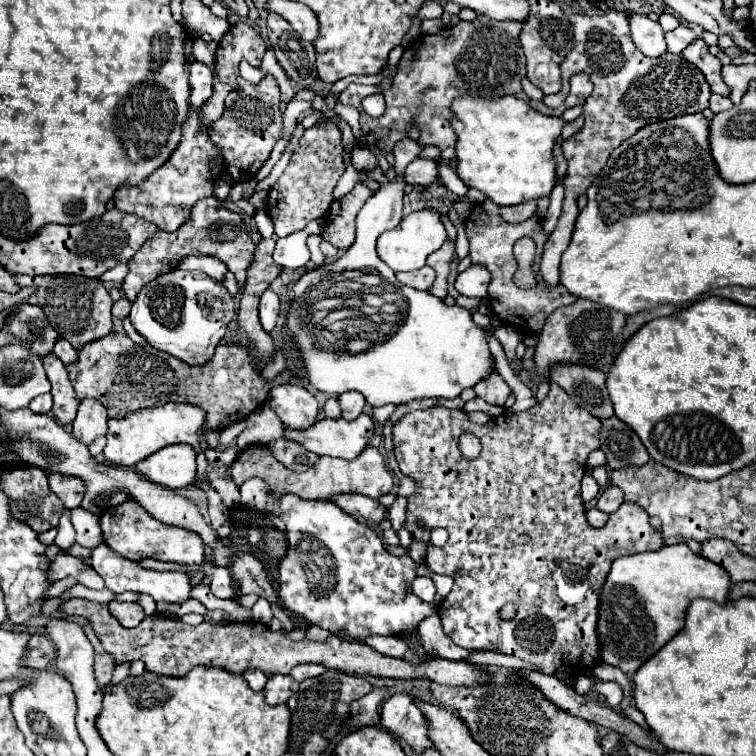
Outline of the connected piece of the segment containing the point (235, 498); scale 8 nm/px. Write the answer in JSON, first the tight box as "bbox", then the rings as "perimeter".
{"bbox":[209,478,239,508],"perimeter":[[[217,478],[217,480],[211,480],[209,483],[214,487],[221,498],[223,498],[223,504],[227,508],[233,508],[235,504],[239,504],[239,488],[233,480],[223,480],[223,478]]]}

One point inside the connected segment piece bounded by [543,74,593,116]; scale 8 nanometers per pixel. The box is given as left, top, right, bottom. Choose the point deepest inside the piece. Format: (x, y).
(580, 86)

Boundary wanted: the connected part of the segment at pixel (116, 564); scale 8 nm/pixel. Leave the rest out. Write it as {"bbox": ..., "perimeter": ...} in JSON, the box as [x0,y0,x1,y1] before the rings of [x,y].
{"bbox":[91,544,191,602],"perimeter":[[[99,544],[93,550],[93,558],[91,558],[91,566],[95,568],[95,572],[103,578],[105,586],[113,592],[127,592],[127,590],[135,590],[141,594],[149,594],[153,596],[153,600],[167,600],[167,602],[185,602],[189,600],[189,592],[191,592],[191,584],[189,578],[183,572],[161,572],[161,570],[149,570],[143,568],[141,564],[133,562],[133,560],[125,560],[123,556],[117,556],[117,552],[113,552],[107,544]]]}

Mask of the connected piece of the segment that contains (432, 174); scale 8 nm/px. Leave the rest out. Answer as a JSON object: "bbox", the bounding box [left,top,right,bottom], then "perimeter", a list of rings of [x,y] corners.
{"bbox":[405,158,439,186],"perimeter":[[[415,158],[407,170],[405,170],[405,182],[407,186],[431,186],[433,182],[437,182],[439,174],[437,174],[437,164],[433,160],[427,158]]]}

